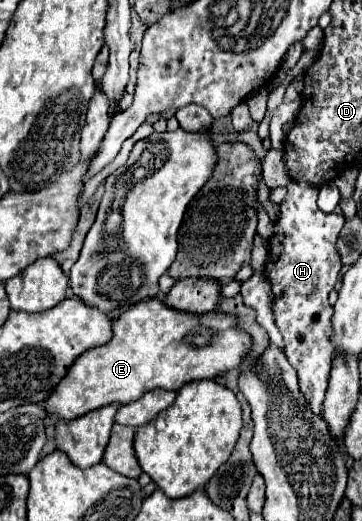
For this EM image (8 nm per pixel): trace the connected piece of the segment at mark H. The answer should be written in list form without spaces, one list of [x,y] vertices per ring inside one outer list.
[[[290,181],[286,187],[288,195],[282,201],[282,215],[270,239],[266,275],[272,283],[272,309],[276,325],[284,337],[284,353],[290,365],[298,371],[300,391],[304,393],[312,413],[320,415],[334,351],[330,343],[332,307],[328,303],[328,293],[334,289],[334,283],[342,271],[336,239],[346,219],[318,209],[318,187],[296,181]]]

